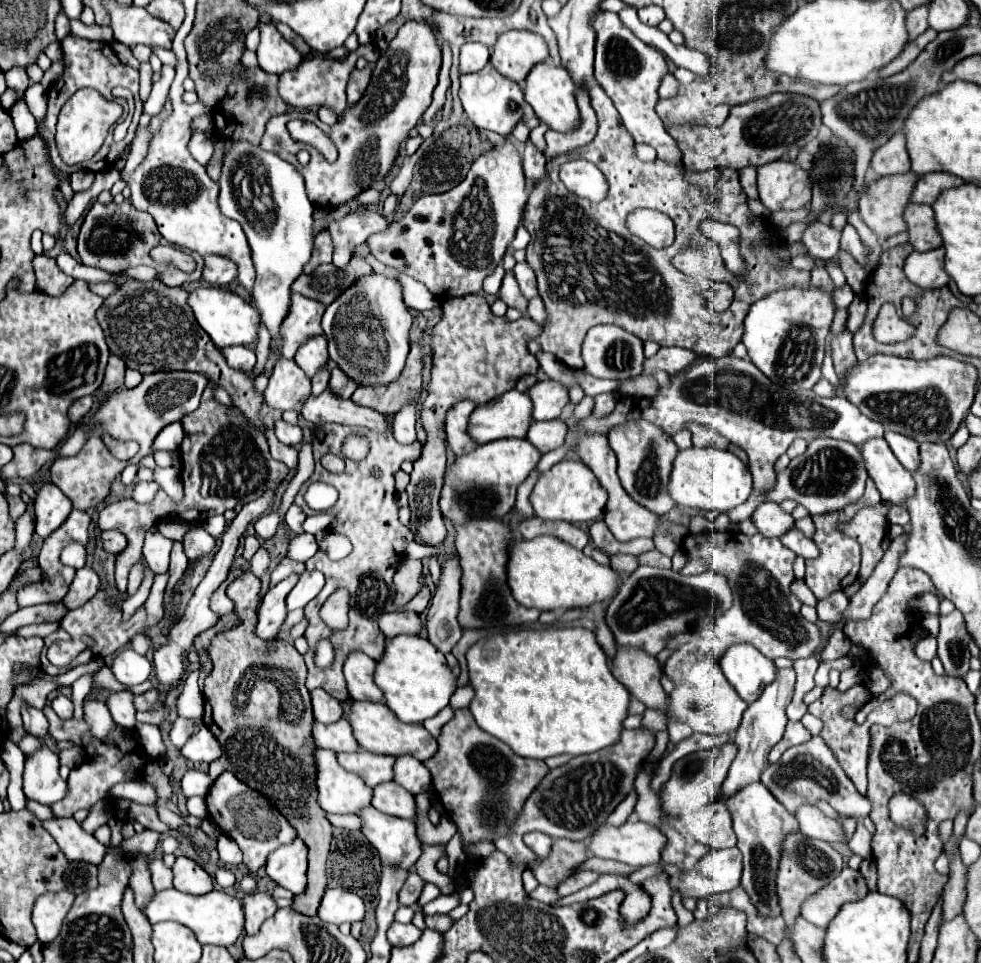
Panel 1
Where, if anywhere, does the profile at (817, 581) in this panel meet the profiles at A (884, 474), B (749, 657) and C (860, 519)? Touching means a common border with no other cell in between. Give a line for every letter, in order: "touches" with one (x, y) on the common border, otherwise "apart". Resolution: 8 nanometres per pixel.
A: touches (877, 488)
B: apart
C: touches (857, 543)

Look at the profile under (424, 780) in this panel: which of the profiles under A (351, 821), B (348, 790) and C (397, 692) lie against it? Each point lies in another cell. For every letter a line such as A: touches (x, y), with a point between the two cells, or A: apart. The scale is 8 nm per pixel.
A: apart
B: apart
C: apart

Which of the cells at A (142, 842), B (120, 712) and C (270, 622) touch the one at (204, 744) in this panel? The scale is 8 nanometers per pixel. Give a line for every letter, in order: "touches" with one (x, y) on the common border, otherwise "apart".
A: apart
B: apart
C: apart

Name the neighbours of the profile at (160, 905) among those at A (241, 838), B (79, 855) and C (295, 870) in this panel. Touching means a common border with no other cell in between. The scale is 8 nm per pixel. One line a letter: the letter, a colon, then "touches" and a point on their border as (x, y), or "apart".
A: apart
B: apart
C: apart

